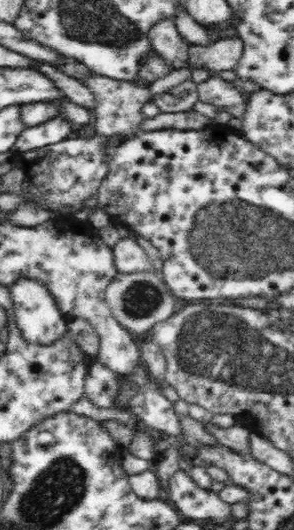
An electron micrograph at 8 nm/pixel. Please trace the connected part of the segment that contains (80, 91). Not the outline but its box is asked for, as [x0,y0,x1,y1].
[35,62,96,110]

